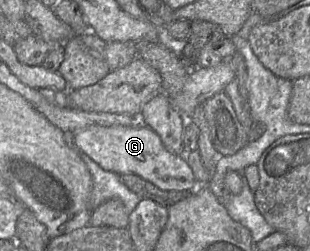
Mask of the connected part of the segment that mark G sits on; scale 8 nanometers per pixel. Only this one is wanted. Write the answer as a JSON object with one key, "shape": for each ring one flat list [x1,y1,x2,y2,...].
{"shape":[[139,119,132,126,89,126,69,136,78,151,87,154,106,171,119,175,135,174,166,191,193,192,197,189,197,181,186,157,169,152,159,135]]}

